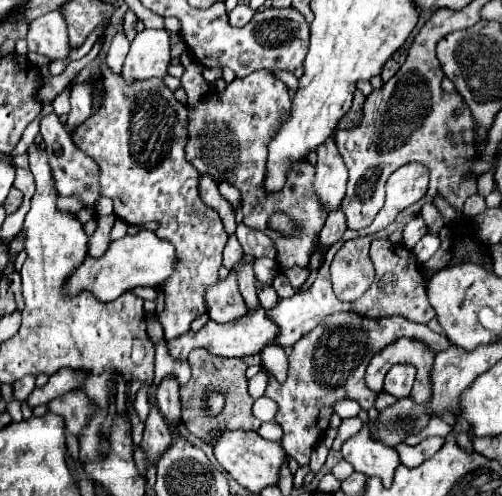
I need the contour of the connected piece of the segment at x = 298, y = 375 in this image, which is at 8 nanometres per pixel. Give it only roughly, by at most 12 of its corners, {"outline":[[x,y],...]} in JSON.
{"outline":[[330,314],[268,374],[282,448],[300,466],[338,400],[366,412],[370,358],[400,336],[446,336],[402,316]]}

